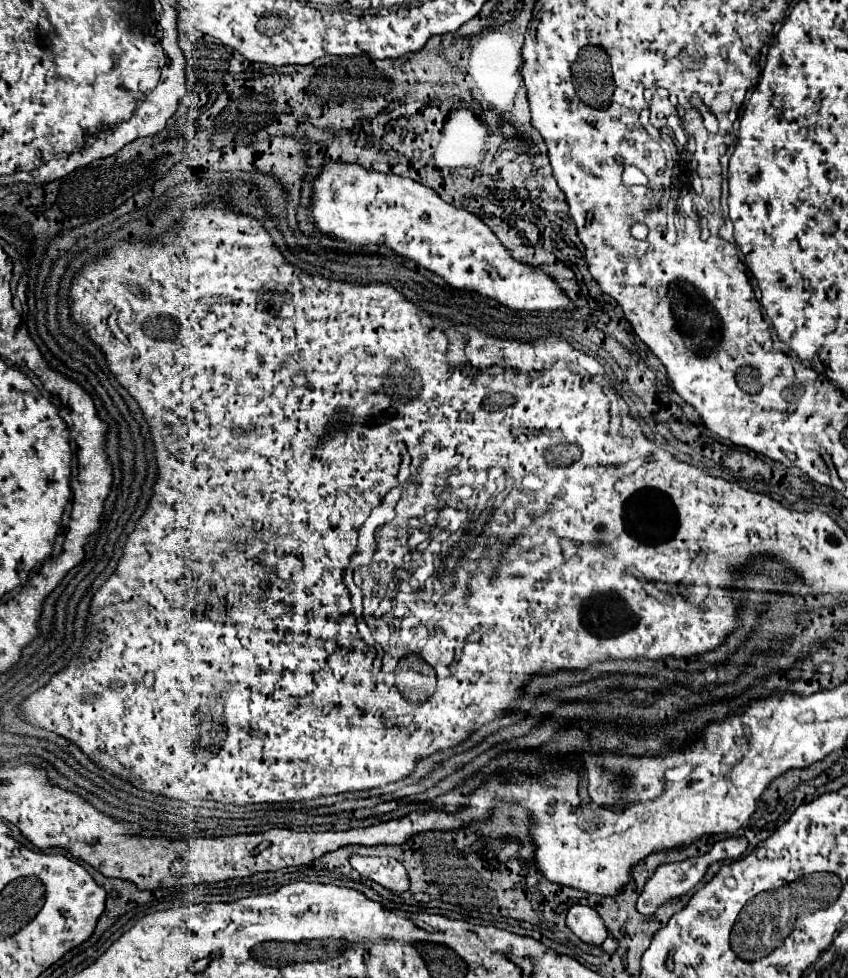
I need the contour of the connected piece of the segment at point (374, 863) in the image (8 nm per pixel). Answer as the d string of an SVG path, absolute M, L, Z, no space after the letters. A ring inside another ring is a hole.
M351 855L349 863L355 871L359 871L363 877L373 879L381 885L385 885L391 891L407 891L409 881L407 881L407 871L405 867L391 859L391 857L365 857L365 855Z

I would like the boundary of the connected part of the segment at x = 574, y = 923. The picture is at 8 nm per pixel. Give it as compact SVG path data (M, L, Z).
M573 905L567 911L567 927L585 943L601 945L607 937L607 929L599 913L589 905Z

